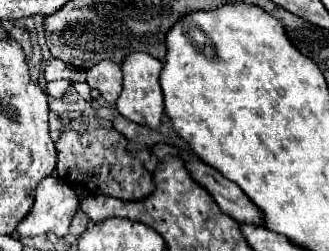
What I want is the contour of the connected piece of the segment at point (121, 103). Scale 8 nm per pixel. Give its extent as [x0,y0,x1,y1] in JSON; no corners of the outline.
[116,53,164,129]

